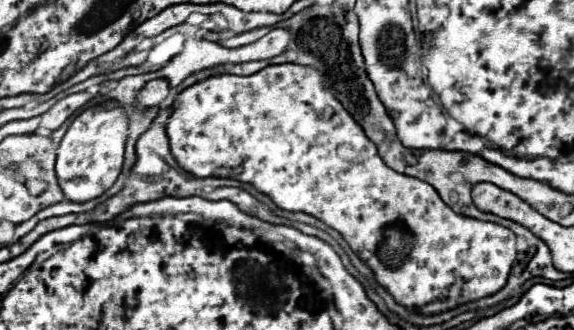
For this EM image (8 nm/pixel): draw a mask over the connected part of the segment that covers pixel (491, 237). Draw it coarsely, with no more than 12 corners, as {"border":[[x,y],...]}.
{"border":[[304,65],[218,75],[166,133],[194,177],[232,177],[402,267],[404,307],[504,287],[510,229],[392,171]]}

